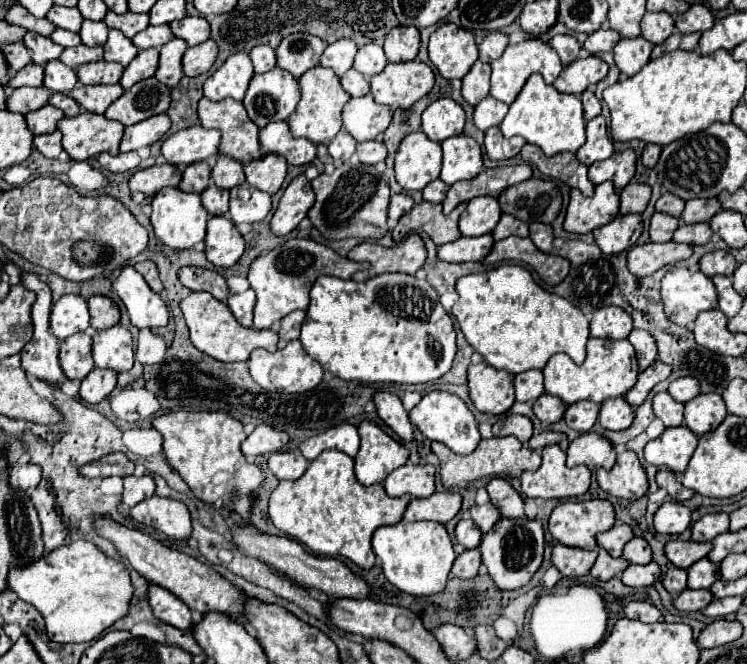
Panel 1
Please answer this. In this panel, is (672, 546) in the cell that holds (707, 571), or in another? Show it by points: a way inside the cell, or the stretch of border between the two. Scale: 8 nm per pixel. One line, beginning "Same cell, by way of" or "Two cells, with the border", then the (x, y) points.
Two cells, with the border (687, 570), (689, 569), (689, 567), (691, 567), (691, 565), (697, 563), (699, 559), (703, 559), (703, 557), (708, 557)

